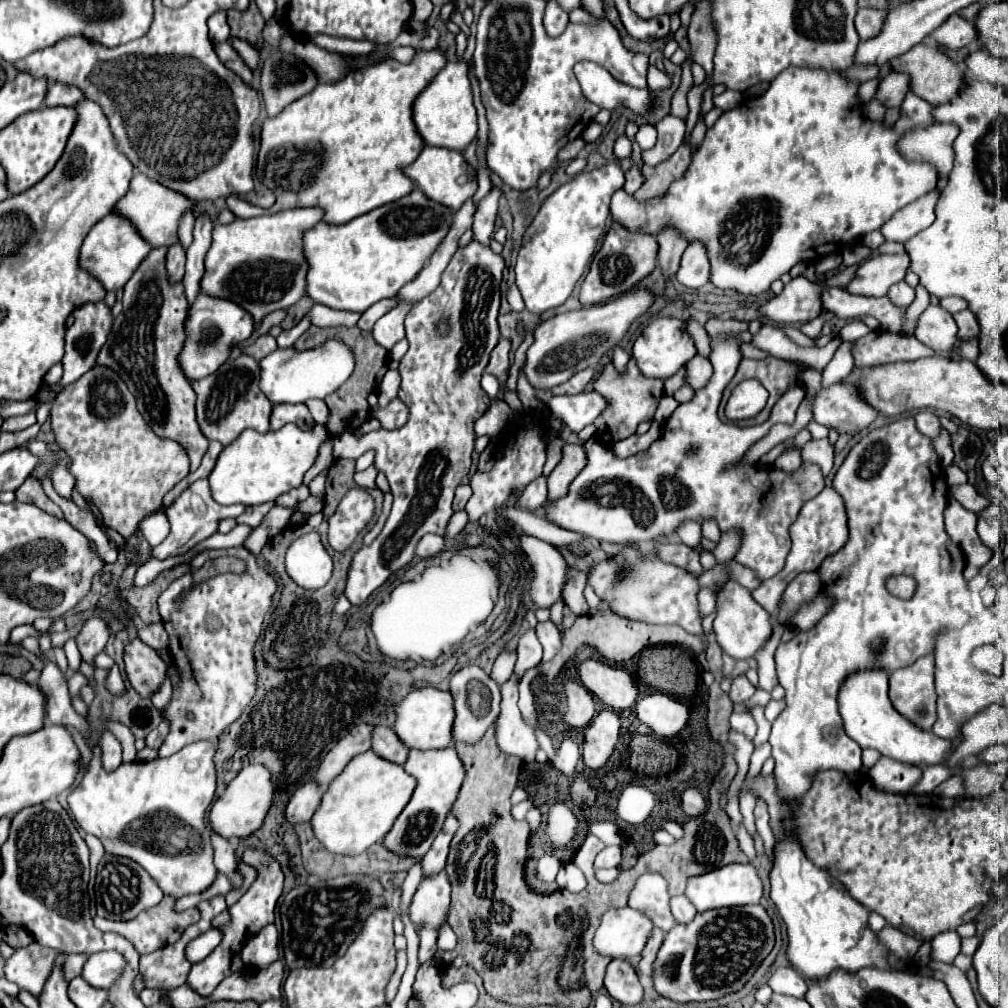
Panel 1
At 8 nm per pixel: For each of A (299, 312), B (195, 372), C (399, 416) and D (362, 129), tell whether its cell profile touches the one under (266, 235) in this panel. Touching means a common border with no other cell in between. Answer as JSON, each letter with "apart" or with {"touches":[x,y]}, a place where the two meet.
{"A":{"touches":[297,302]},"B":{"touches":[233,301]},"C":"apart","D":{"touches":[286,209]}}

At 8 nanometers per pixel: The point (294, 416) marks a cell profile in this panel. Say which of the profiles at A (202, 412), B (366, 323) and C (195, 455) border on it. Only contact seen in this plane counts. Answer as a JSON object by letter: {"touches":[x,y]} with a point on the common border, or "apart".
{"A":{"touches":[269,417]},"B":"apart","C":"apart"}

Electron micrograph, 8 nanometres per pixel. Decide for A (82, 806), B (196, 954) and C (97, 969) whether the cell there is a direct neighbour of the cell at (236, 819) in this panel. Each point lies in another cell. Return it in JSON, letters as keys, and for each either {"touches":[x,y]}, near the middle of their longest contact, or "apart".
{"A":{"touches":[206,816]},"B":"apart","C":"apart"}

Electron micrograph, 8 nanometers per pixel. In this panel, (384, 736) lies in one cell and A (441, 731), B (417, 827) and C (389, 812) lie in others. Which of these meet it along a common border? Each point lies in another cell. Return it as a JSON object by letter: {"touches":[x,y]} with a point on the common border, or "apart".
{"A":{"touches":[400,740]},"B":{"touches":[407,756]},"C":{"touches":[385,758]}}

